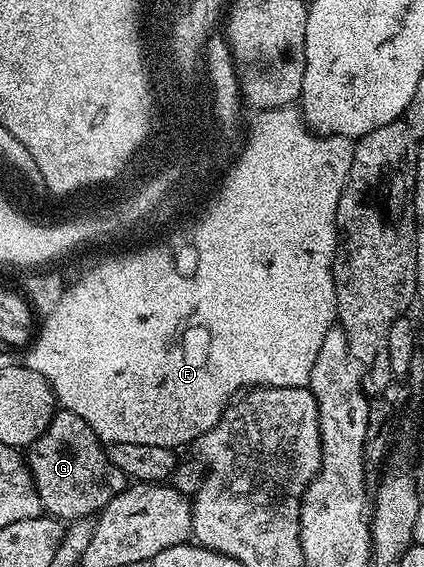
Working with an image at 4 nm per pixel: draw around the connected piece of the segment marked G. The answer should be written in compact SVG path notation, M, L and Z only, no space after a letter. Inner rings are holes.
M63 408L57 409L53 414L42 436L38 436L38 440L26 447L26 461L38 488L38 496L44 505L44 514L61 520L92 518L99 515L100 511L110 504L110 500L114 500L114 496L124 491L126 485L123 472L108 459L105 443L92 431L90 424L82 420L82 416Z

